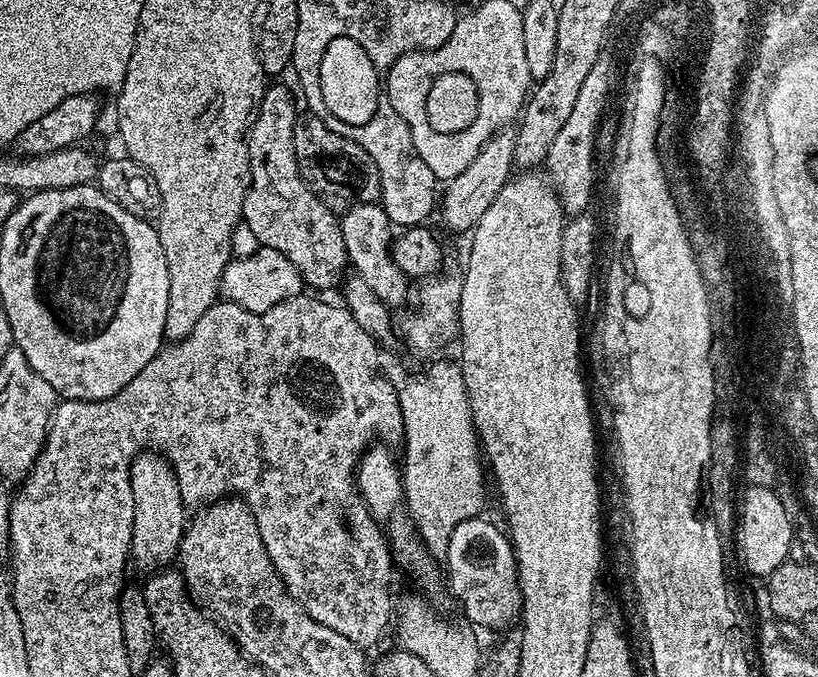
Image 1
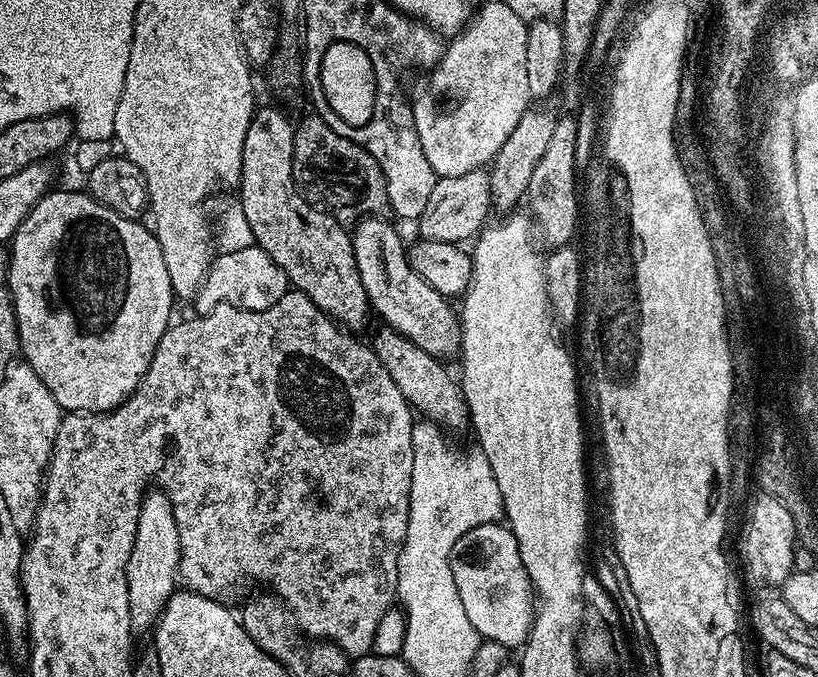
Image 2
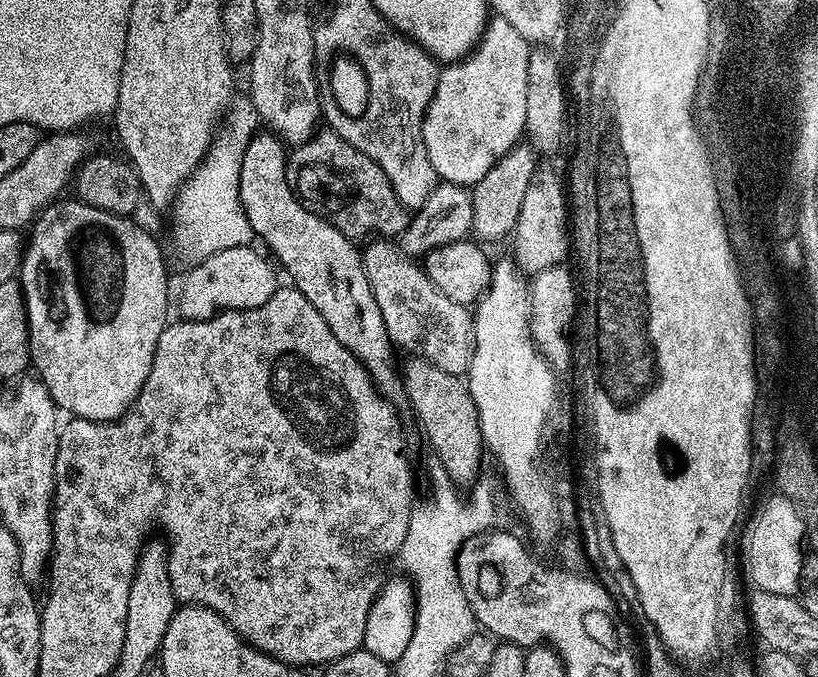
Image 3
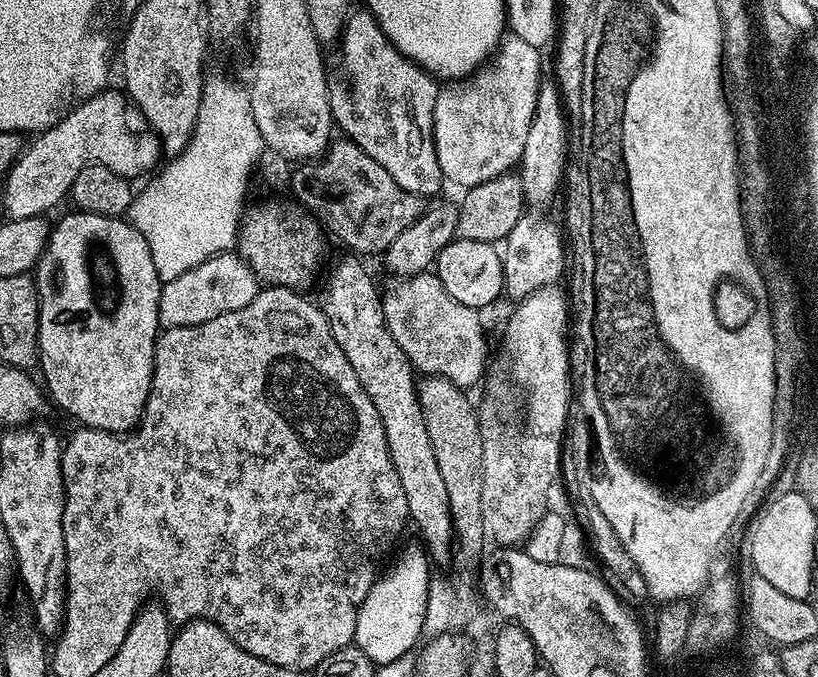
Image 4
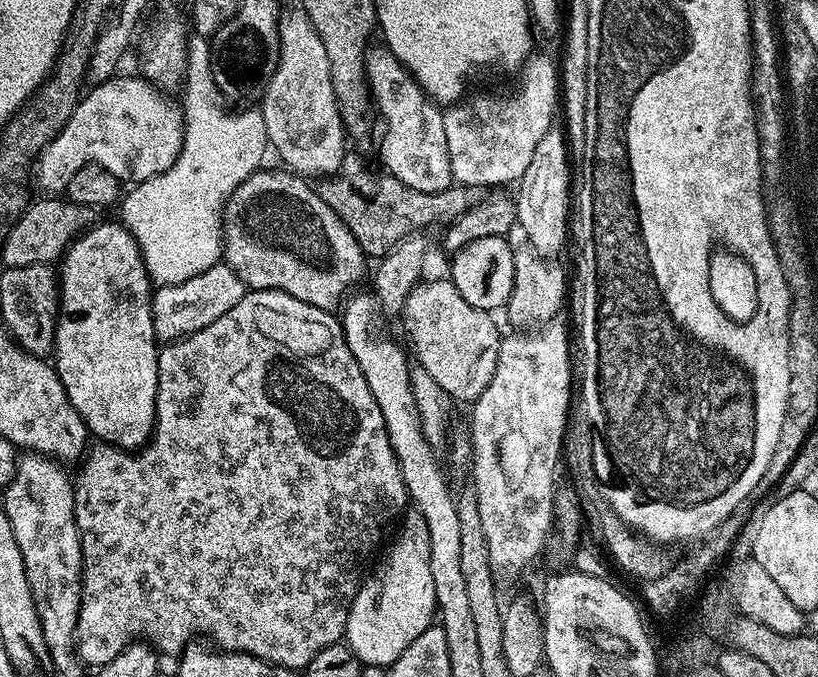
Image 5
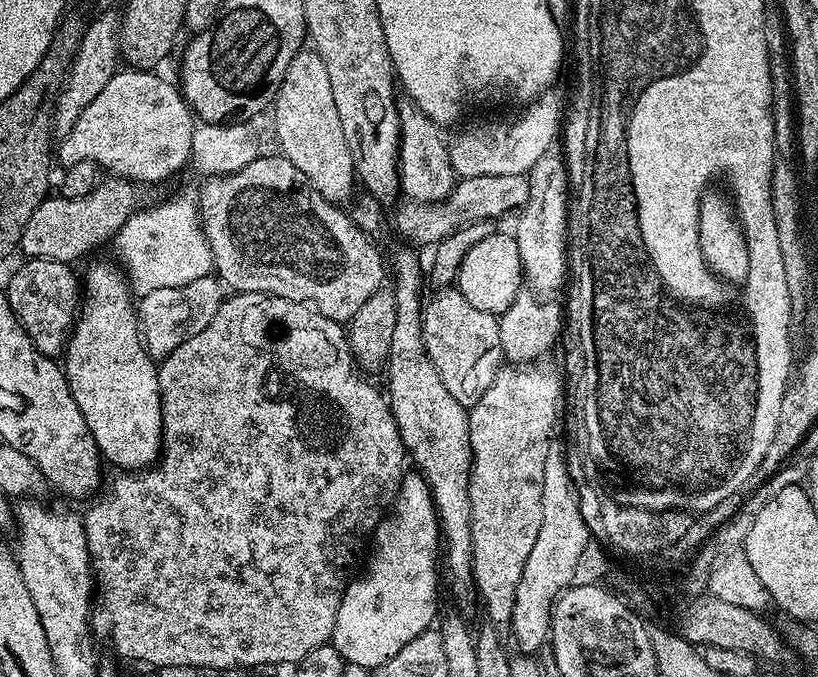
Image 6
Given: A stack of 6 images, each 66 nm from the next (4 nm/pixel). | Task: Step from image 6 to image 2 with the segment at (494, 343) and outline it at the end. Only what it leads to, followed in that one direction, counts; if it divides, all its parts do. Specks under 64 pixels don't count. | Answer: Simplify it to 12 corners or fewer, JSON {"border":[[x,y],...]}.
{"border":[[384,216],[356,221],[371,311],[437,358],[461,355],[460,317],[408,261]]}

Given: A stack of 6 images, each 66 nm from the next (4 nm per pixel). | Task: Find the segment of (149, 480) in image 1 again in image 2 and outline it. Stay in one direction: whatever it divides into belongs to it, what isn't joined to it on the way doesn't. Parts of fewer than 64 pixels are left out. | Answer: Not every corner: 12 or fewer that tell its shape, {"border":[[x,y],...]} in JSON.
{"border":[[149,490],[126,562],[128,622],[155,629],[178,588],[170,498]]}

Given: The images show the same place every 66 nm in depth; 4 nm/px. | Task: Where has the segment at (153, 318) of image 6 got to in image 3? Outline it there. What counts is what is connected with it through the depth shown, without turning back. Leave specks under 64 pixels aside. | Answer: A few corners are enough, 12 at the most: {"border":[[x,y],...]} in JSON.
{"border":[[252,246],[193,263],[179,315],[209,320],[257,308],[277,269]]}

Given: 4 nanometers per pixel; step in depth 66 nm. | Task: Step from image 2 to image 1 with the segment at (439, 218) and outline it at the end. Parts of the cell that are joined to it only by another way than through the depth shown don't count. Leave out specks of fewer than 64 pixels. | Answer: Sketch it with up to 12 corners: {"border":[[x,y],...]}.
{"border":[[501,128],[442,188],[438,216],[475,228],[514,172],[516,128]]}

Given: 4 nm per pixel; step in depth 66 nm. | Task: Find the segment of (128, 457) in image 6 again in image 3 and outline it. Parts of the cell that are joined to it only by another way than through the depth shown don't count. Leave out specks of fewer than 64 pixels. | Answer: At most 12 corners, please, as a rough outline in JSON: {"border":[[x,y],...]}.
{"border":[[75,198],[26,236],[28,355],[118,420],[169,323],[160,244]]}

